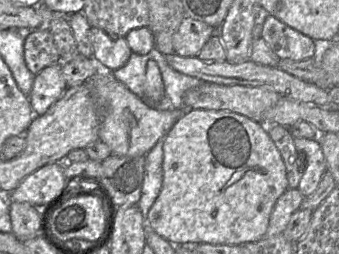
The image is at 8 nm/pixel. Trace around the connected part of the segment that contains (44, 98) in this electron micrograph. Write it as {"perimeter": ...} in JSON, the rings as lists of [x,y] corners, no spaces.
{"perimeter":[[[62,63],[45,67],[34,78],[29,101],[34,115],[45,114],[61,98],[68,86],[62,74]]]}

